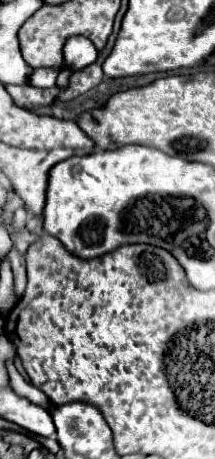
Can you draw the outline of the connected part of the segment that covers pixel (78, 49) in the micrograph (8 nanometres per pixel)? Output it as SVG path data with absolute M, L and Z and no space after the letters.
M83 36L70 37L65 43L65 65L67 69L85 69L97 59L99 51L89 39Z

